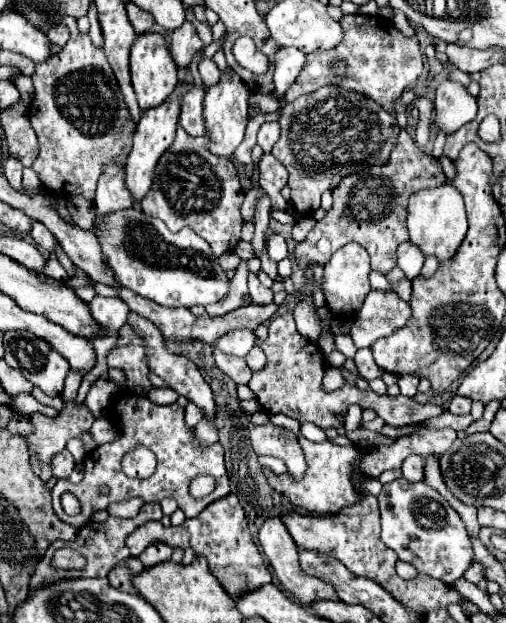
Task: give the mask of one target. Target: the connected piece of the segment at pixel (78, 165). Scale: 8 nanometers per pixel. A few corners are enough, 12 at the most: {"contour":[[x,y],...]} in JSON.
{"contour":[[78,33],[36,63],[32,169],[94,199],[134,123],[104,51]]}

